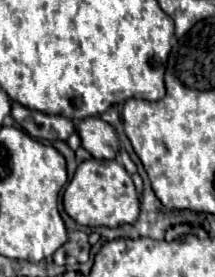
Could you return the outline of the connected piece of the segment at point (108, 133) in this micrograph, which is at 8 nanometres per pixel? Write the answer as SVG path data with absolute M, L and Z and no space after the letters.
M98 116L84 118L76 124L76 132L80 136L82 148L86 148L94 158L112 160L118 154L118 138L114 128Z

